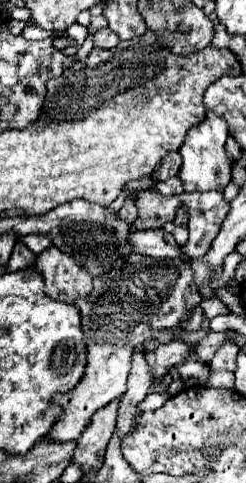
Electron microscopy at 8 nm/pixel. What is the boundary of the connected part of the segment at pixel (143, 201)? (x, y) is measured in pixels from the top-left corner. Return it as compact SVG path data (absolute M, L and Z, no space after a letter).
M146 189L138 191L136 207L138 207L138 217L134 221L136 229L154 229L162 227L170 219L174 219L174 213L178 205L184 203L184 193L182 195L172 195L166 197L158 193L156 189Z

